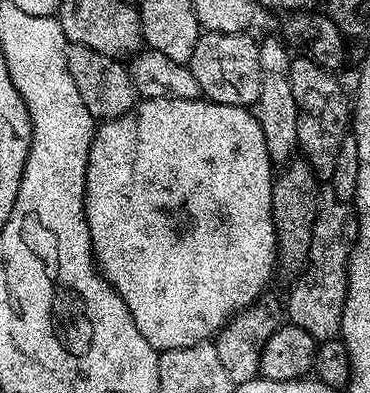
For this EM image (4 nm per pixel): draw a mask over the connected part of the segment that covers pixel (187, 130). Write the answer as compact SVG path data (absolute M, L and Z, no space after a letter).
M203 97L199 99L145 99L137 102L127 115L105 119L96 128L90 145L86 169L84 212L88 218L92 257L104 280L126 301L138 333L150 341L158 353L173 351L211 340L225 329L228 318L241 309L248 309L259 300L276 271L276 230L272 220L272 185L274 162L268 155L266 139L255 114L247 107L222 105Z

